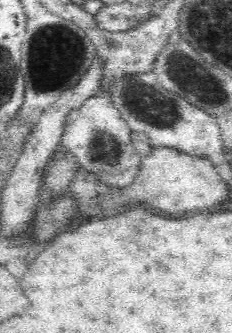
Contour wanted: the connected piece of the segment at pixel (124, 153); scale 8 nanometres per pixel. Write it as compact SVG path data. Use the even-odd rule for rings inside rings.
M95 93L69 113L60 147L68 154L73 154L80 166L93 171L101 181L122 187L135 178L140 167L141 155L130 141L132 132L129 125L118 116L111 98L105 93Z

